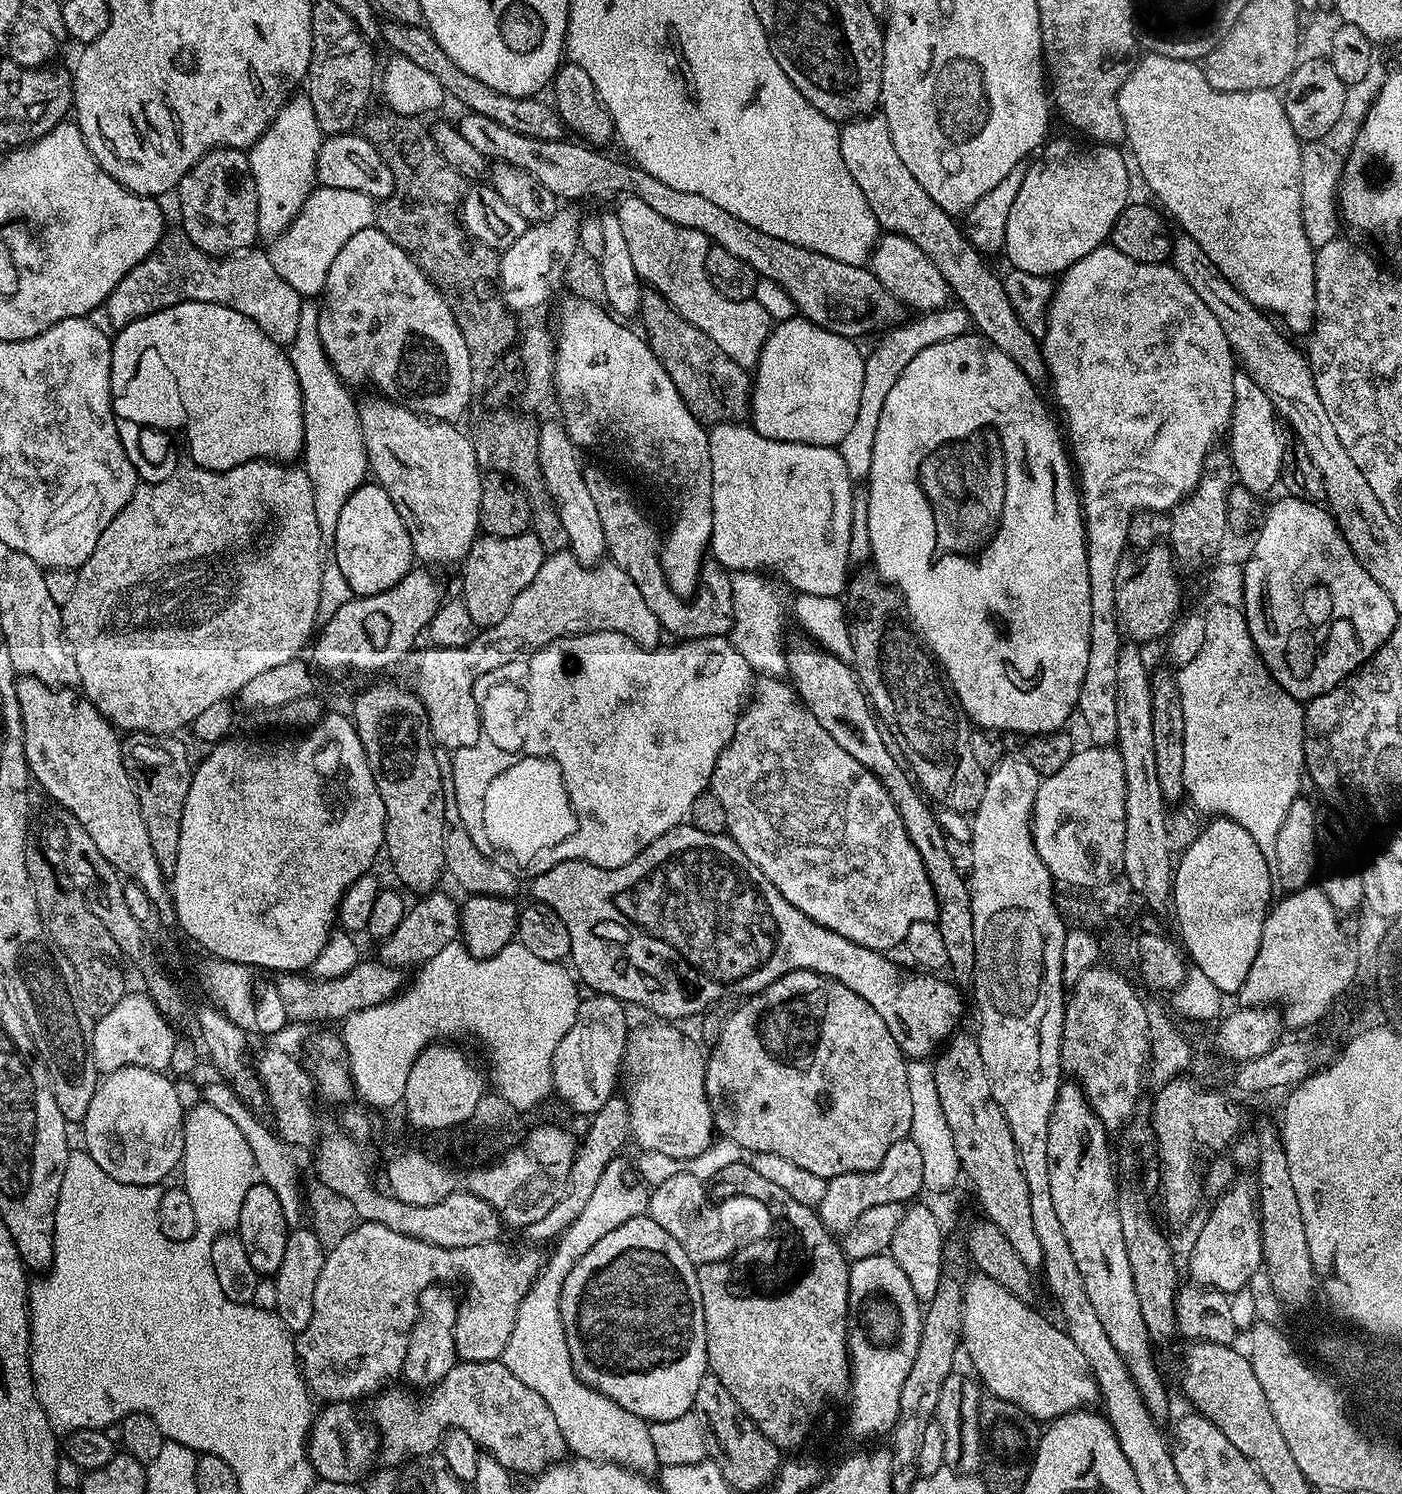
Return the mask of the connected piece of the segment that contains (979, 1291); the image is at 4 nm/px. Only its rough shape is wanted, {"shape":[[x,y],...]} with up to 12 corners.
{"shape":[[994,1278],[962,1288],[962,1352],[1033,1421],[1097,1403],[1086,1354]]}

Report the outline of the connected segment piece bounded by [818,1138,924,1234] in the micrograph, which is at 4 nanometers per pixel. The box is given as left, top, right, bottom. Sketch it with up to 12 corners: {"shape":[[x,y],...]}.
{"shape":[[894,1142],[872,1172],[828,1181],[818,1209],[845,1234],[870,1206],[904,1204],[922,1192],[922,1154]]}

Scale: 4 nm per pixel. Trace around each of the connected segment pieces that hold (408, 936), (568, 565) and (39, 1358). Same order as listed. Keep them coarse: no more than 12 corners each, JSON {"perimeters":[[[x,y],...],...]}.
{"perimeters":[[[446,893],[421,895],[381,964],[407,969],[434,958],[462,932],[462,908]],[[545,555],[502,622],[428,646],[414,691],[441,749],[477,747],[476,680],[558,638],[662,637],[617,564]],[[73,1151],[31,1281],[53,1429],[300,1468],[314,1397],[160,1192]]]}

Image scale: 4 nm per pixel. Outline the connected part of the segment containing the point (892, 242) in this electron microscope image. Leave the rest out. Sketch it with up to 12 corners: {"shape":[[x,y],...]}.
{"shape":[[881,235],[870,271],[905,309],[949,307],[951,286],[905,236]]}

